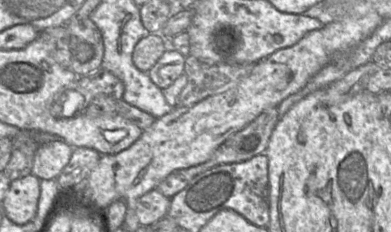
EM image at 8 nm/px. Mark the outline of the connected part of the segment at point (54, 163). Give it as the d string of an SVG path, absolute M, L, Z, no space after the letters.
M61 139L39 145L33 159L31 175L40 180L56 180L68 164L72 151L73 148Z

